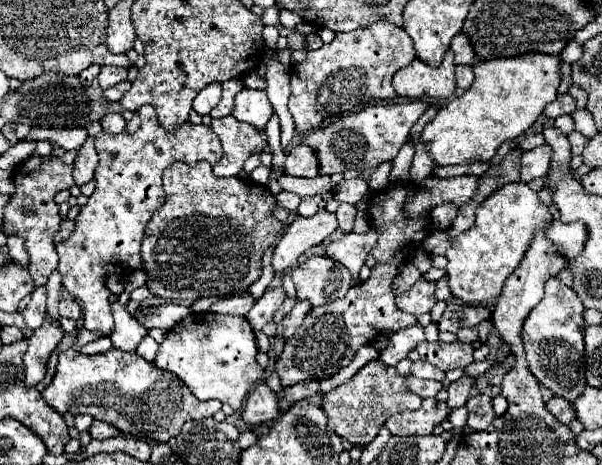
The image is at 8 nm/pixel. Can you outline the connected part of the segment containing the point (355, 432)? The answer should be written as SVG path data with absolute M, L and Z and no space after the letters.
M375 359L359 369L349 383L325 393L321 407L329 417L331 431L347 439L351 445L361 445L375 439L379 427L387 421L387 417L403 411L415 411L421 403L423 399L407 389L405 377L401 377L395 367L383 367L381 361Z

